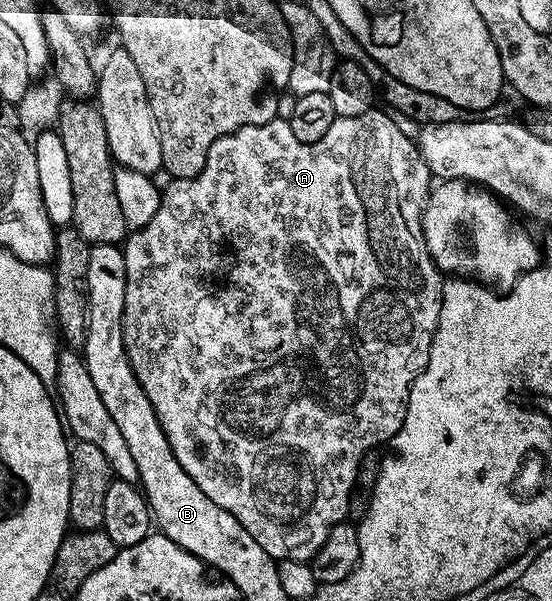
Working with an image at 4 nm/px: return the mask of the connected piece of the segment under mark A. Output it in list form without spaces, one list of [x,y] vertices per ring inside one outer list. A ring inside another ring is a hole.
[[[374,107],[368,109],[363,115],[351,115],[350,117],[336,117],[331,123],[327,135],[315,143],[299,143],[295,135],[291,135],[291,127],[288,120],[274,119],[262,125],[244,125],[241,129],[236,129],[234,133],[223,135],[211,143],[211,151],[207,151],[207,163],[203,171],[194,177],[179,177],[168,182],[164,186],[161,195],[161,206],[159,211],[155,211],[155,219],[147,223],[147,227],[132,230],[123,242],[123,252],[125,254],[125,302],[123,303],[123,343],[127,351],[127,359],[147,395],[151,399],[151,407],[167,435],[167,443],[171,443],[171,451],[175,459],[179,459],[179,467],[195,479],[199,491],[211,499],[223,511],[235,515],[239,523],[267,551],[267,555],[274,561],[304,561],[312,562],[313,556],[323,547],[327,535],[342,524],[348,515],[348,497],[352,494],[353,484],[356,483],[357,468],[361,461],[366,460],[367,455],[376,445],[384,446],[392,441],[393,436],[403,427],[405,418],[405,408],[409,402],[409,389],[413,386],[413,380],[425,369],[425,364],[431,351],[433,336],[439,323],[439,311],[441,310],[441,287],[443,284],[443,274],[437,268],[437,264],[431,259],[431,255],[425,246],[425,239],[421,236],[421,216],[425,210],[425,201],[431,192],[431,174],[427,163],[417,150],[417,142],[414,138],[403,135],[395,123],[391,123],[388,112],[383,108]]]

